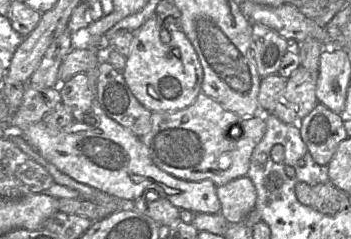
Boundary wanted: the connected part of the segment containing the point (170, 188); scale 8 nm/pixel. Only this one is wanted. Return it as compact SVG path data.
M98 66L86 72L90 86L96 94L96 102L84 121L73 121L69 126L61 129L49 129L42 121L32 124L23 131L24 138L47 161L55 165L61 172L74 180L93 187L107 195L135 201L148 190L155 190L178 209L188 210L196 214L218 214L221 203L216 194L217 186L210 180L192 182L176 178L160 169L151 159L142 141L131 131L124 128L108 117L97 102Z

